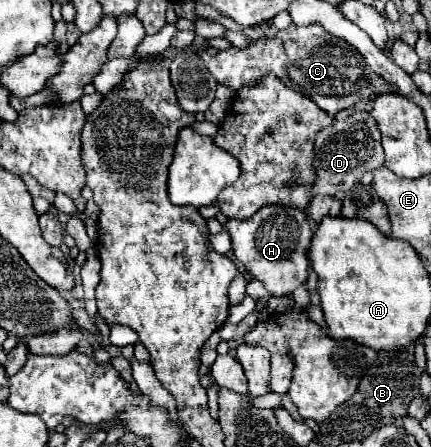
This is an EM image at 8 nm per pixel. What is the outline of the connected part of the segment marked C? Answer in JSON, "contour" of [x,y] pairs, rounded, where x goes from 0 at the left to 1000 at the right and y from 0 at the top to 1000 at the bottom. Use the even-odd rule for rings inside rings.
{"contour":[[[671,56],[661,69],[647,69],[643,83],[633,87],[582,92],[573,110],[536,105],[527,114],[508,114],[499,128],[490,128],[485,119],[462,123],[471,128],[480,154],[503,177],[503,186],[531,195],[541,208],[550,208],[559,195],[601,186],[615,172],[615,163],[629,159],[675,199],[717,213],[717,221],[726,221],[763,257],[819,239],[833,221],[852,221],[861,208],[921,204],[912,190],[893,186],[870,159],[852,150],[847,132],[833,123],[828,110],[810,105],[810,96],[796,96],[796,87],[763,78],[740,56],[717,60]]]}

